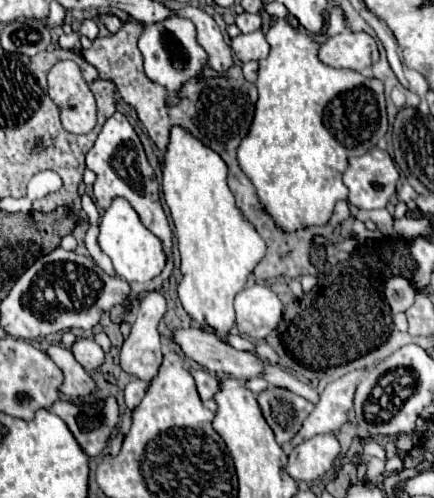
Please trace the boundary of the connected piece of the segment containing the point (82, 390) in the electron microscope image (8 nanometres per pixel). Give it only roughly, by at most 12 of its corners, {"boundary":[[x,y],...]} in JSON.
{"boundary":[[50,345],[46,351],[64,371],[60,393],[84,399],[96,391],[90,373],[72,351]]}

